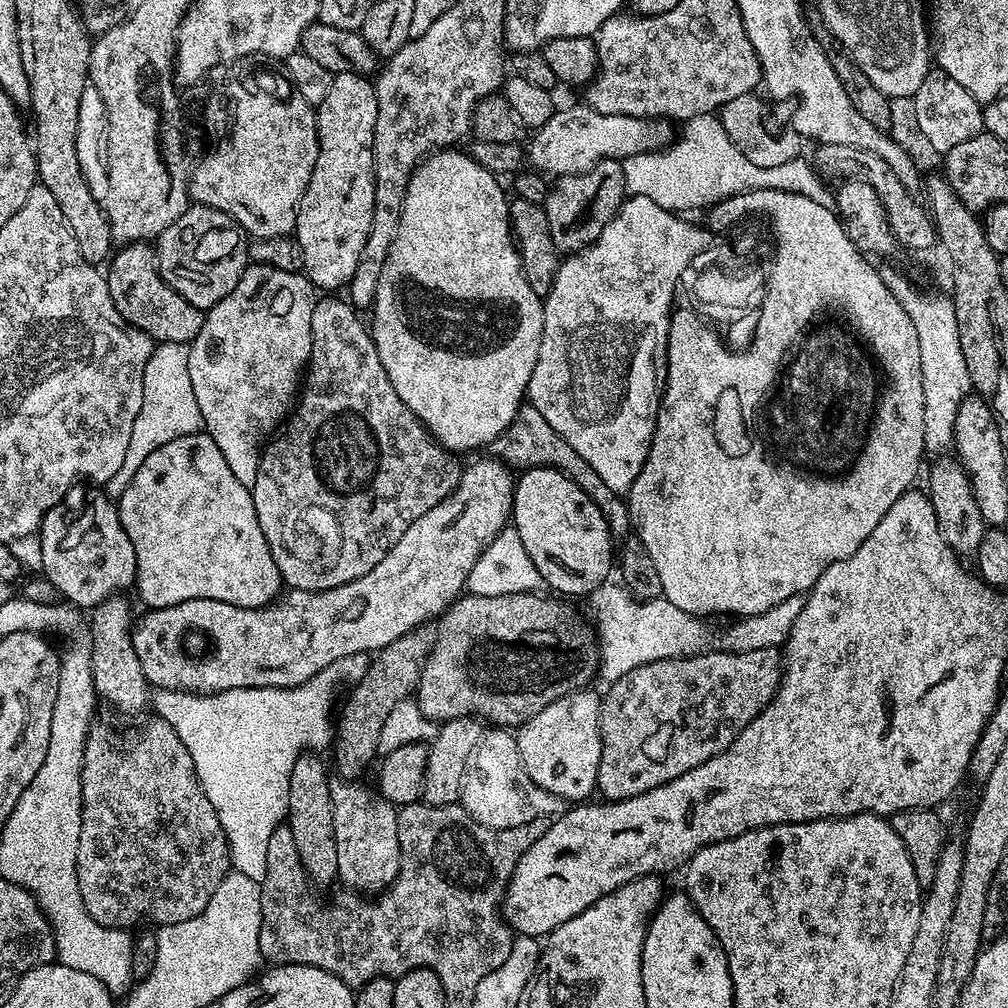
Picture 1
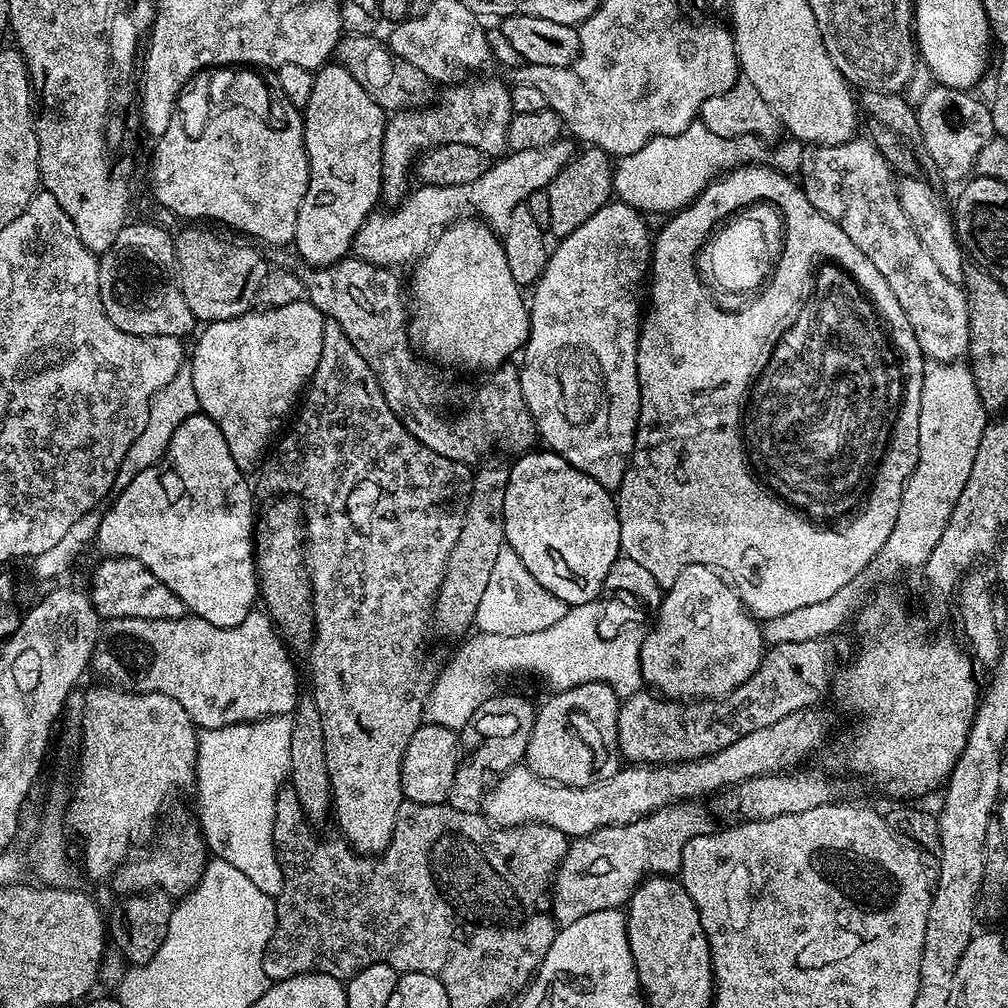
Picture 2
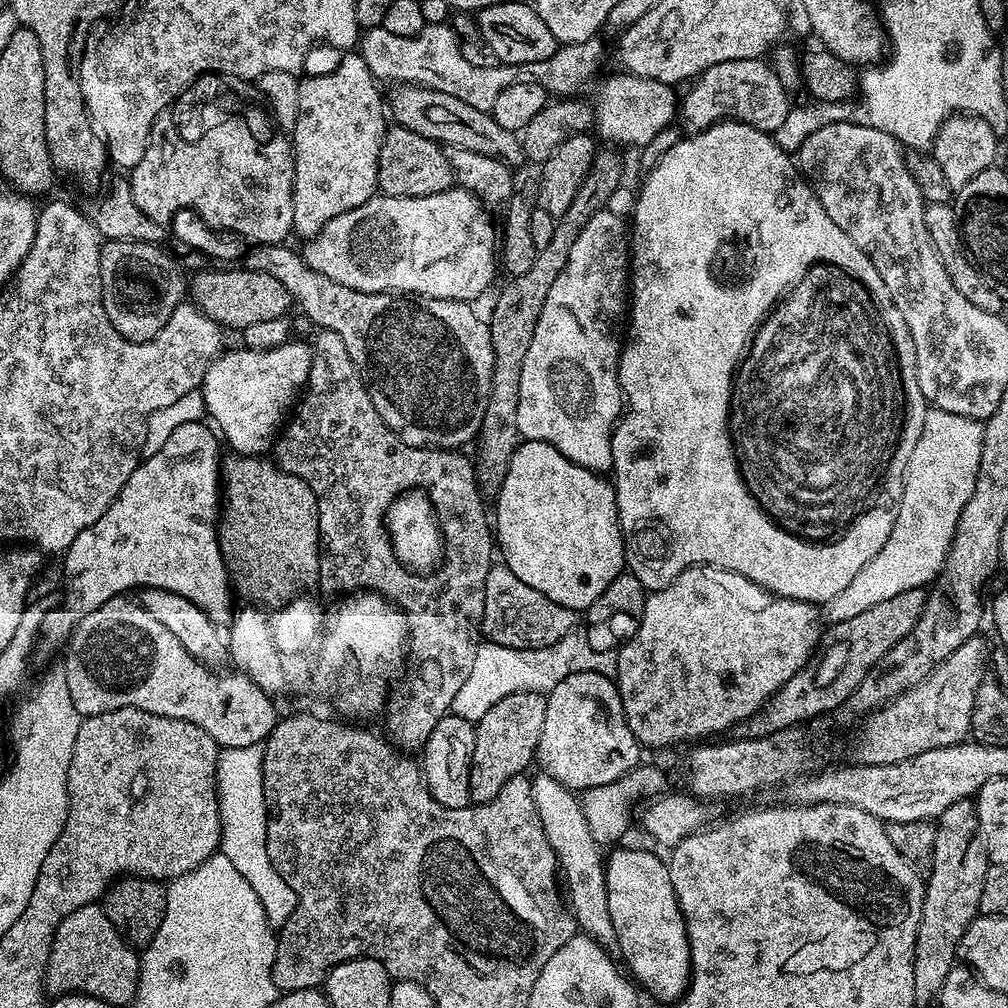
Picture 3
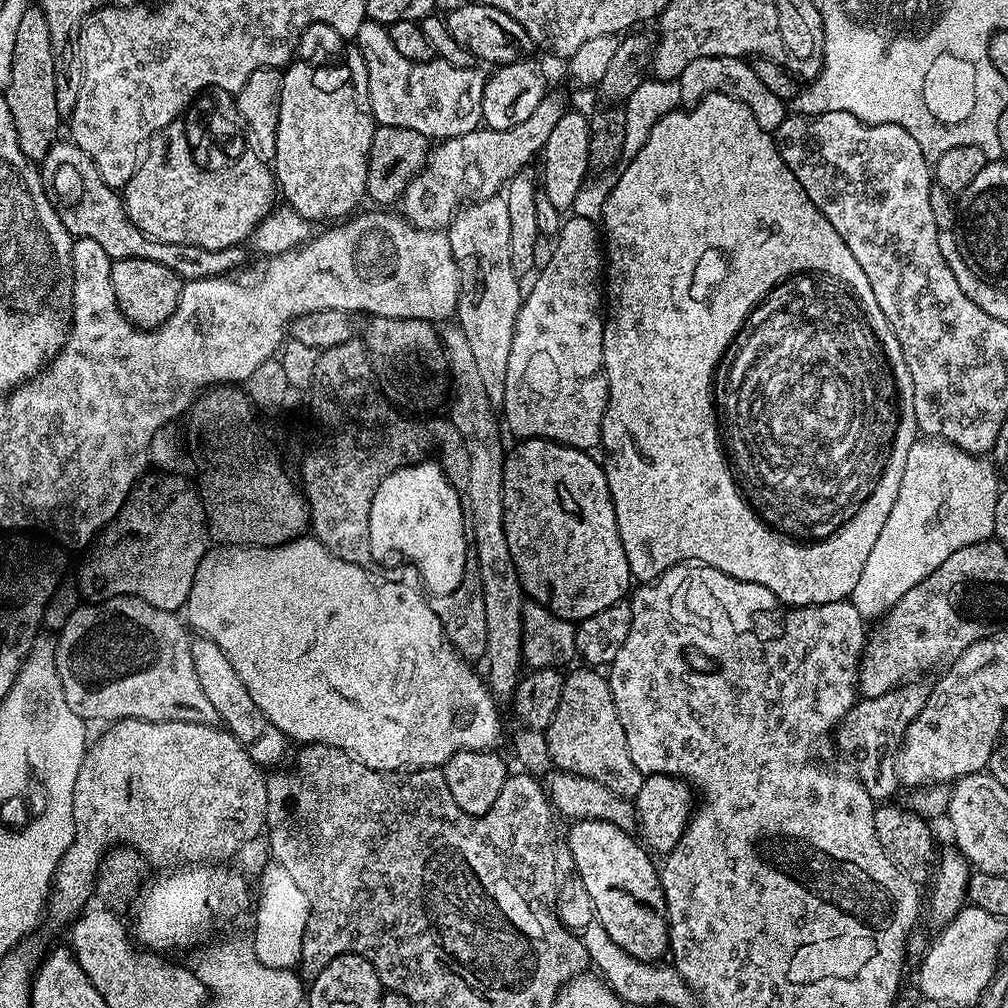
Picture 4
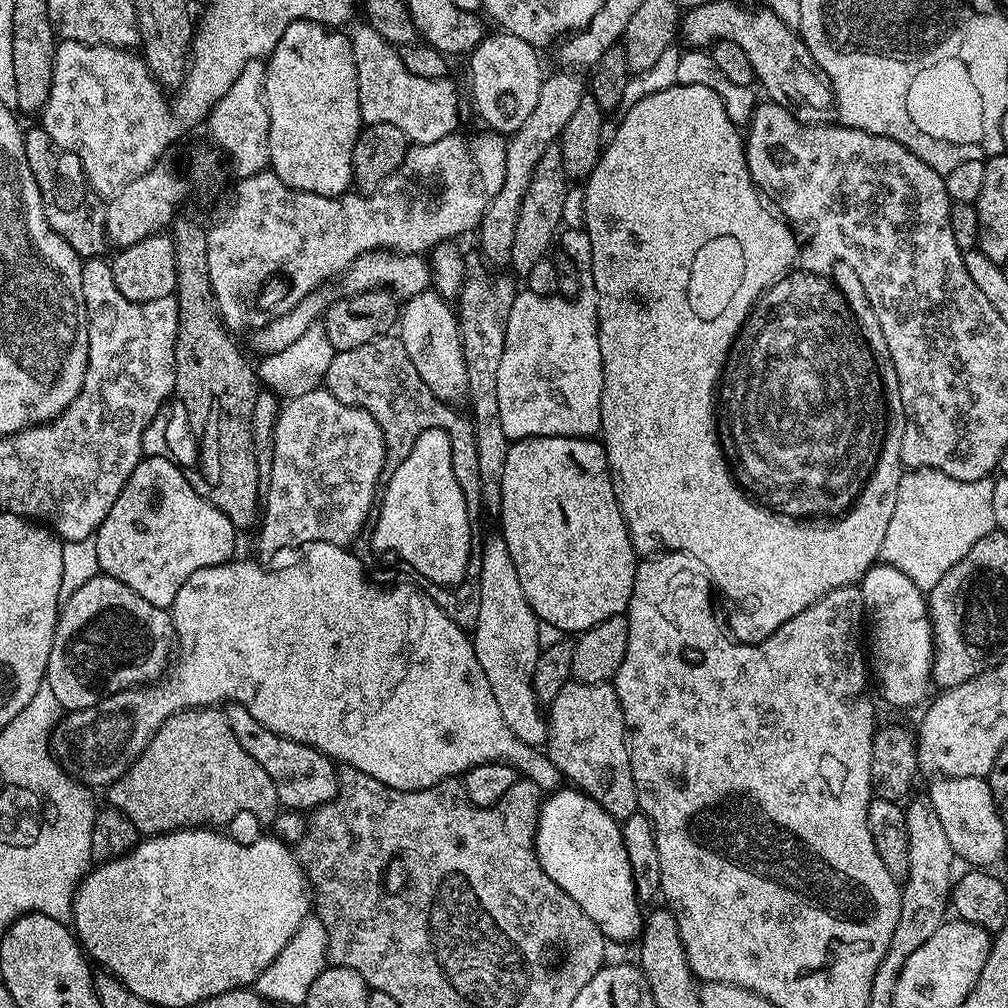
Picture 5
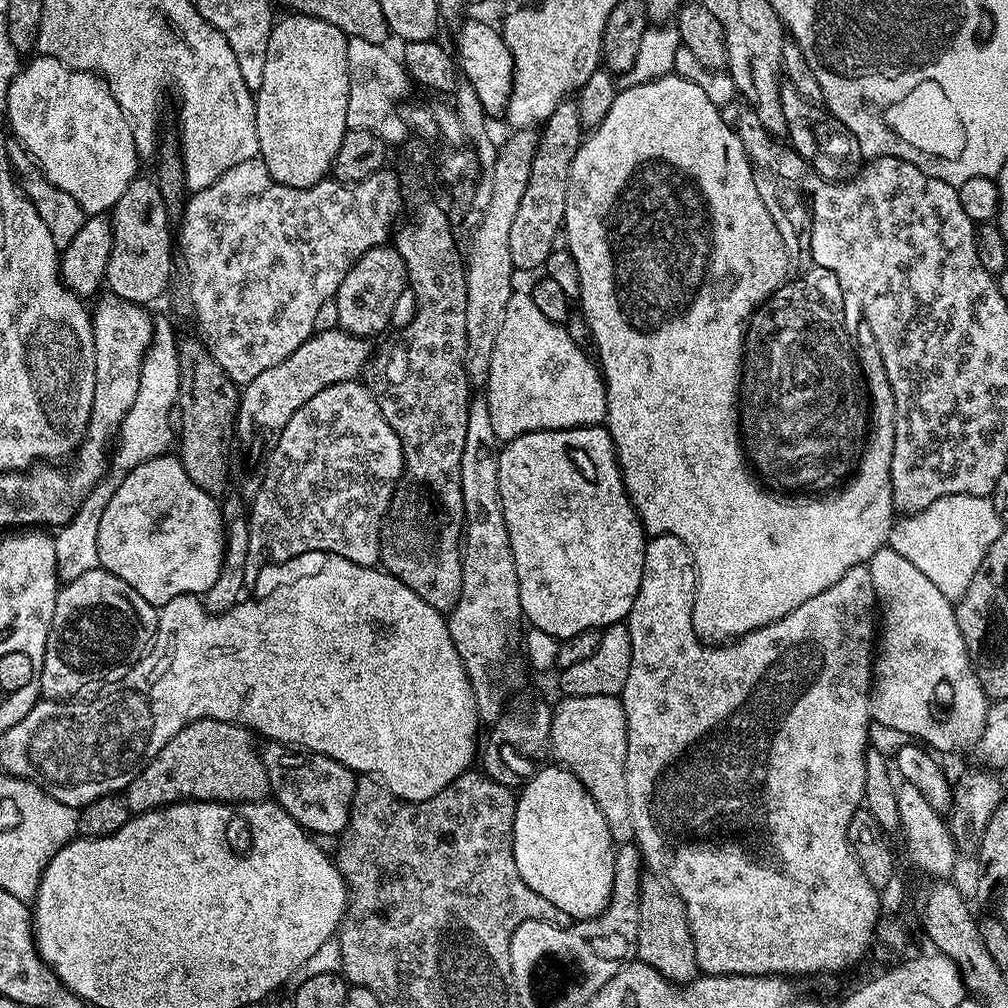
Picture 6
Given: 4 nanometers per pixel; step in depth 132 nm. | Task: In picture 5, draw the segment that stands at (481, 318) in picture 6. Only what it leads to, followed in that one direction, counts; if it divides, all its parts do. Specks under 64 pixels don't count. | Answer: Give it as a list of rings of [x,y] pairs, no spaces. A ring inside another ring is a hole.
[[[560,70],[545,75],[542,82],[542,90],[538,90],[538,103],[533,112],[526,117],[526,122],[517,132],[511,133],[506,140],[506,172],[502,178],[502,188],[486,206],[486,210],[480,219],[478,235],[480,235],[480,252],[492,264],[500,264],[509,259],[512,254],[514,242],[514,226],[518,222],[518,210],[522,208],[522,198],[530,184],[530,178],[538,166],[538,158],[546,154],[559,141],[566,122],[578,110],[578,102],[586,95],[586,80],[579,71]]]

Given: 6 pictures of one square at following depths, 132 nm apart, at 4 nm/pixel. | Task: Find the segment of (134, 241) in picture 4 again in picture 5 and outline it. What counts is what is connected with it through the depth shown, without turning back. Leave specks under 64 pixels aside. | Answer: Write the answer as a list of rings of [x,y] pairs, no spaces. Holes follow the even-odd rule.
[[[43,126],[27,129],[24,132],[26,146],[26,162],[30,162],[30,174],[34,174],[34,182],[38,182],[38,190],[42,194],[42,206],[50,226],[81,258],[100,258],[105,255],[106,237],[106,200],[99,196],[88,184],[82,162],[74,154],[62,150],[46,134]]]

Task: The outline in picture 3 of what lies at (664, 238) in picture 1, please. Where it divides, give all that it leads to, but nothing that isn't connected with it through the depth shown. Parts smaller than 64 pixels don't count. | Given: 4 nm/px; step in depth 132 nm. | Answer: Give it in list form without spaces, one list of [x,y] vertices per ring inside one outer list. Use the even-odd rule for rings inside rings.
[[[612,210],[594,214],[586,226],[582,226],[582,234],[574,238],[574,246],[570,246],[570,258],[566,258],[566,266],[558,278],[554,278],[554,286],[550,286],[550,294],[546,294],[546,306],[542,306],[542,314],[538,318],[538,326],[534,326],[534,342],[530,342],[530,350],[526,350],[526,359],[522,361],[522,382],[518,382],[518,430],[524,440],[537,440],[554,446],[570,462],[588,468],[592,472],[607,473],[612,466],[612,431],[616,421],[622,415],[622,393],[620,390],[620,349],[622,347],[622,321],[626,316],[626,305],[630,300],[630,232],[626,220],[615,216]]]

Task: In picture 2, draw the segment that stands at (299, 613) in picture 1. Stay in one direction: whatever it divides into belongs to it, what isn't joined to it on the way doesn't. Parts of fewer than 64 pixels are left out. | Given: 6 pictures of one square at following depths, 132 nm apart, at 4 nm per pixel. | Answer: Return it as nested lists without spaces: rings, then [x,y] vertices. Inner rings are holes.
[[[253,610],[246,618],[242,618],[242,622],[238,622],[238,626],[230,626],[229,628],[214,626],[210,622],[203,620],[202,617],[191,614],[185,614],[185,616],[177,620],[118,618],[117,620],[104,620],[101,625],[101,628],[99,625],[98,635],[95,637],[92,646],[91,671],[93,673],[96,671],[104,679],[101,681],[107,682],[111,687],[120,688],[123,692],[161,692],[166,694],[171,700],[178,702],[178,706],[182,706],[182,710],[186,710],[186,714],[197,729],[203,730],[205,728],[221,728],[231,724],[247,724],[253,720],[264,720],[268,716],[288,716],[296,711],[298,691],[296,692],[296,668],[292,665],[291,660],[293,657],[290,655],[285,641],[267,611]]]

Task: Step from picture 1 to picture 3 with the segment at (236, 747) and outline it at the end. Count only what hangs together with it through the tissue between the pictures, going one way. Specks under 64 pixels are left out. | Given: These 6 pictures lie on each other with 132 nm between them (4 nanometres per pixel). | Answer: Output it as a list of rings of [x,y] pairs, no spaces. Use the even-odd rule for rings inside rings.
[[[261,745],[238,746],[223,749],[216,767],[216,797],[220,803],[220,847],[219,851],[237,868],[238,874],[250,882],[262,910],[266,910],[268,923],[283,926],[294,914],[296,895],[271,854],[266,850],[266,826],[268,806],[264,803],[264,787],[260,767],[264,761]]]

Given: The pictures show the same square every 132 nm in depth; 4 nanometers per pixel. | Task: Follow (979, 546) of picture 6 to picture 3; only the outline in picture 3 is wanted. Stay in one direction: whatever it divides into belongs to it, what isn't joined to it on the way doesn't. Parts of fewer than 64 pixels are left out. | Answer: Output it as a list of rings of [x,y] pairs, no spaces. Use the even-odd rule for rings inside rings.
[[[929,407],[922,434],[918,438],[918,446],[914,446],[914,454],[906,462],[902,498],[896,505],[894,530],[890,530],[890,538],[886,538],[886,546],[858,570],[858,575],[842,590],[842,594],[834,594],[822,605],[822,616],[829,625],[846,622],[846,618],[858,618],[858,614],[870,610],[870,606],[878,606],[878,602],[886,602],[902,594],[902,590],[924,588],[935,581],[939,571],[944,567],[944,559],[948,556],[948,548],[956,533],[958,518],[970,502],[970,494],[974,494],[974,482],[978,478],[978,466],[982,458],[982,442],[984,441],[984,424],[974,418],[966,418],[962,414],[950,414],[950,410]]]

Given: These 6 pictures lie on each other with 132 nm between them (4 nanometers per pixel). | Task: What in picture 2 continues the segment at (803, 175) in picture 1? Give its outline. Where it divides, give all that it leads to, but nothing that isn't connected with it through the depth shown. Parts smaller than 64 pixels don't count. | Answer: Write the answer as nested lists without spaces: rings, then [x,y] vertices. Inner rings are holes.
[[[697,122],[686,126],[682,134],[655,136],[642,146],[642,150],[619,157],[612,169],[612,190],[619,203],[628,204],[641,214],[679,212],[699,198],[721,174],[746,164],[763,164],[785,176],[795,177],[800,170],[805,145],[795,138],[784,138],[776,143],[780,142],[771,148],[768,145],[771,143],[759,136],[722,138]]]

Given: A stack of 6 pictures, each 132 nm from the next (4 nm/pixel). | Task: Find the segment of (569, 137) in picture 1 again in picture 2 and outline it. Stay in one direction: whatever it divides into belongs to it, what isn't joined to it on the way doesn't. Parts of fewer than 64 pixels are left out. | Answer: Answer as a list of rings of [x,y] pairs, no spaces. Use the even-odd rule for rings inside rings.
[[[567,139],[555,140],[550,146],[542,146],[538,150],[509,151],[508,156],[502,157],[497,164],[496,161],[489,163],[486,174],[482,174],[482,178],[474,178],[474,182],[453,188],[425,184],[417,187],[417,192],[409,196],[407,193],[391,210],[384,210],[388,212],[373,211],[352,243],[355,259],[376,264],[380,268],[396,266],[392,264],[411,265],[432,247],[437,233],[469,214],[475,214],[493,232],[504,233],[514,206],[525,203],[530,194],[545,191],[548,183],[570,163],[574,149],[573,141]]]

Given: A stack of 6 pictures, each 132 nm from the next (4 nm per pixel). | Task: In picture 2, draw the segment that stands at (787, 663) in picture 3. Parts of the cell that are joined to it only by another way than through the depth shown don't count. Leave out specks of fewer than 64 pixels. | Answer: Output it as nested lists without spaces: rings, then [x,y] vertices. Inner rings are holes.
[[[691,564],[680,571],[678,578],[674,578],[672,585],[663,593],[653,620],[656,621],[652,629],[645,631],[641,644],[641,678],[649,689],[669,700],[719,699],[742,686],[742,682],[746,682],[746,678],[750,678],[764,660],[766,645],[761,625],[744,607],[731,583],[707,564]]]

